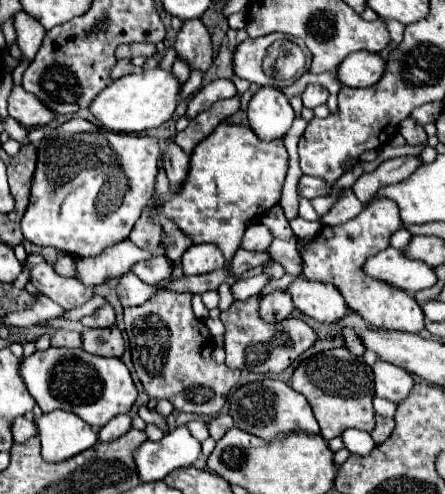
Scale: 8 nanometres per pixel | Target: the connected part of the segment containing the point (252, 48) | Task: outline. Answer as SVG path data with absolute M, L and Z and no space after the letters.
M276 32L276 34L268 34L268 36L262 36L262 38L256 38L256 40L248 38L248 40L244 40L242 44L238 44L236 50L234 50L234 60L232 60L232 64L234 64L234 74L236 74L238 78L246 78L246 80L250 80L250 82L254 82L254 84L258 84L258 86L274 86L274 88L278 88L278 86L288 86L288 84L292 84L292 82L300 76L300 72L294 74L294 76L290 76L290 78L280 72L280 68L284 66L286 42L296 44L296 46L302 50L302 54L304 54L304 68L302 68L302 72L308 72L310 62L312 62L312 54L308 52L306 44L304 44L300 38L294 38L294 36L290 36L290 34L280 34L280 32Z

